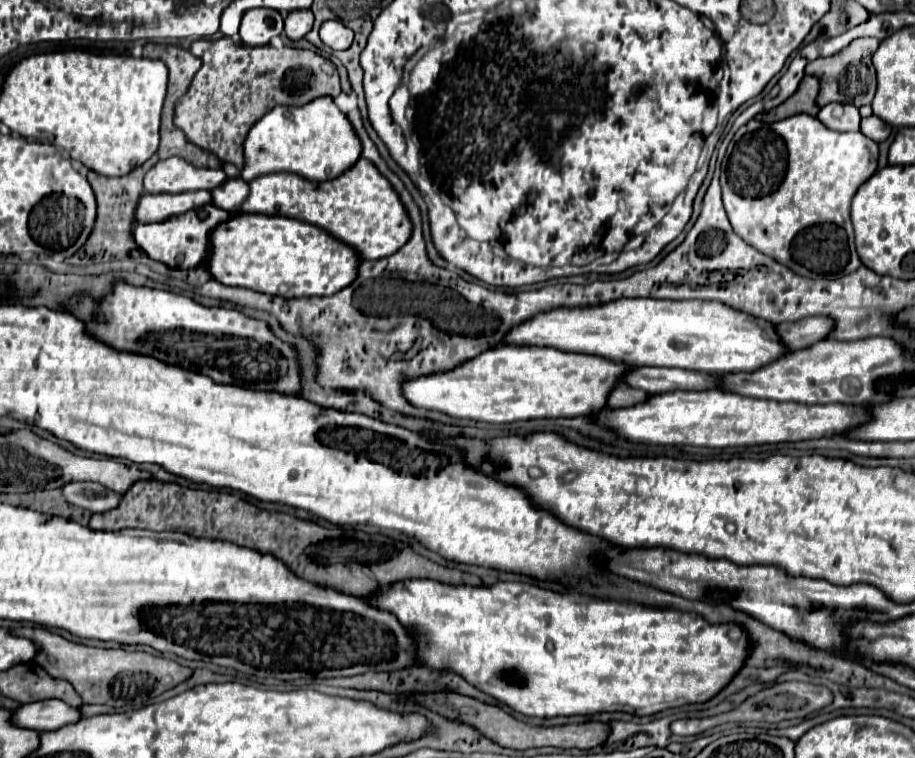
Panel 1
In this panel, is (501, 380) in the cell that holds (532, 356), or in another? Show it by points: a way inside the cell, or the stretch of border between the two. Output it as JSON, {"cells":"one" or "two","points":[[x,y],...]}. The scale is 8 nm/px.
{"cells":"one","points":[[498,376]]}

